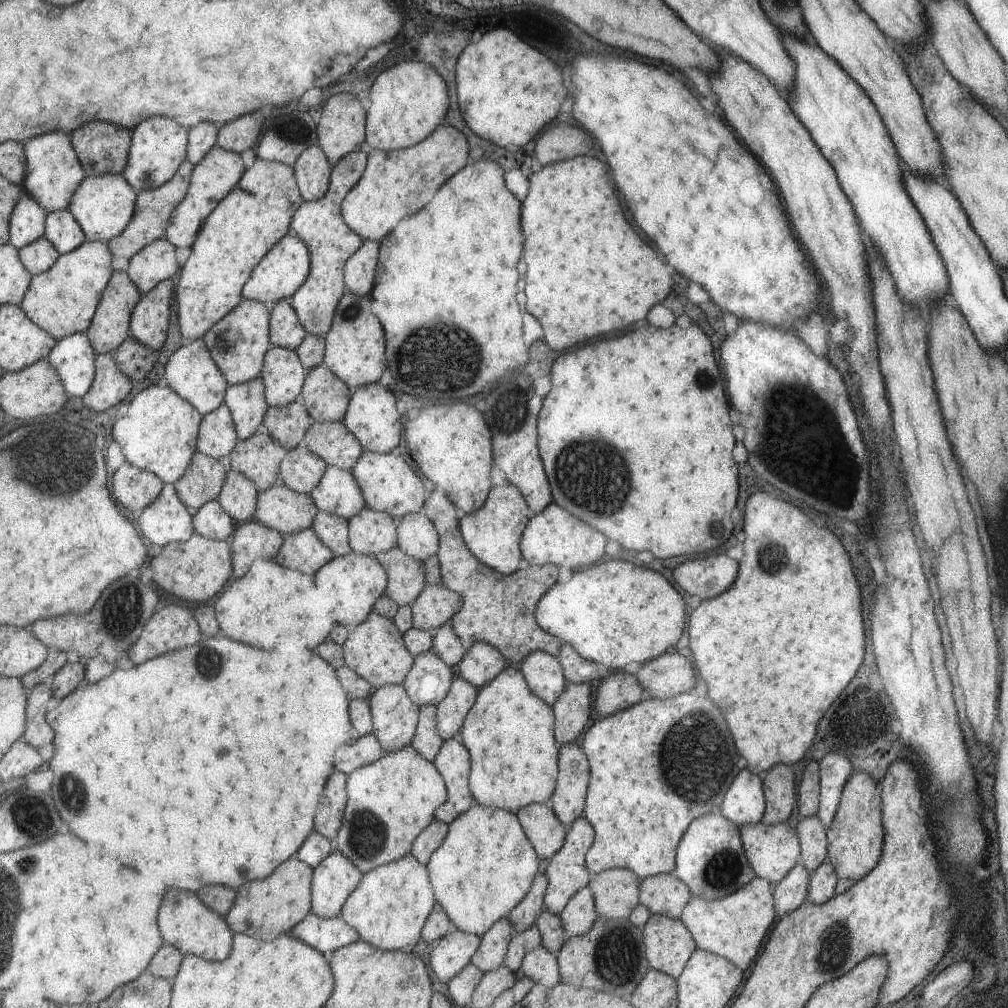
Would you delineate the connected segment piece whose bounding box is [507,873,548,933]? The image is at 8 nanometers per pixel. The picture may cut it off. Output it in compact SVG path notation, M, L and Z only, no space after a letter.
M545 873L534 876L527 894L507 914L514 933L524 931L535 924L536 918L544 908L544 894L547 888Z

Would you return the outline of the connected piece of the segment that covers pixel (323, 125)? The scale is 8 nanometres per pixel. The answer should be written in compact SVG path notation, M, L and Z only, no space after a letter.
M337 93L330 96L324 106L318 109L320 119L316 124L318 147L325 154L328 163L333 166L346 154L359 151L365 147L364 132L366 125L366 112L359 100L351 94Z

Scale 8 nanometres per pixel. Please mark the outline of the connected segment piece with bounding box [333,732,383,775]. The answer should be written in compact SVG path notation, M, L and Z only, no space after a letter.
M373 733L358 736L354 743L349 746L341 746L335 750L333 766L339 772L348 775L351 770L371 764L381 758L383 752Z

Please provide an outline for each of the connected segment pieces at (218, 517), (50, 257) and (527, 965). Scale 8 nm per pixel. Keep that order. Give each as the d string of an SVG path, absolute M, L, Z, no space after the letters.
M216 500L207 501L192 511L191 520L195 533L214 541L228 541L237 527Z
M43 236L37 240L17 249L19 260L29 271L30 275L36 275L53 266L55 260L60 255L53 245Z
M543 946L525 954L520 969L525 977L543 988L549 988L561 982L555 954Z

